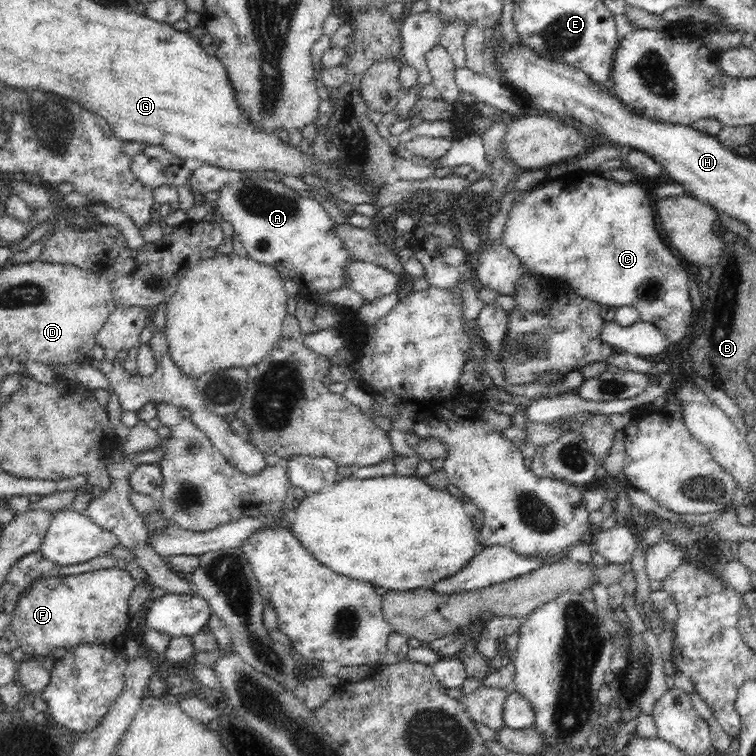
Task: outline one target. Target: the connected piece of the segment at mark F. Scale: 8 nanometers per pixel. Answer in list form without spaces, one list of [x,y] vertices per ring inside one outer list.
[[[110,568],[85,574],[40,577],[20,594],[12,612],[11,629],[27,658],[51,657],[56,648],[74,648],[78,644],[104,645],[123,652],[129,635],[129,600],[136,588],[134,577],[126,570]]]

